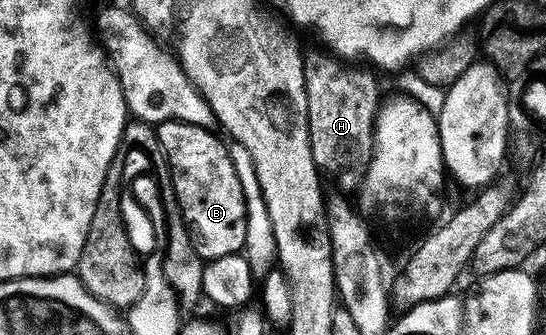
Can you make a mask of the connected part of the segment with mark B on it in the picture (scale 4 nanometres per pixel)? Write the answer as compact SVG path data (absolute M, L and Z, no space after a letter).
M165 120L157 125L156 131L162 155L170 167L182 221L190 231L190 241L194 243L195 252L206 262L241 253L246 244L246 192L242 189L242 180L238 177L238 168L234 165L229 150L213 136L215 133L211 129L192 126L179 120Z

